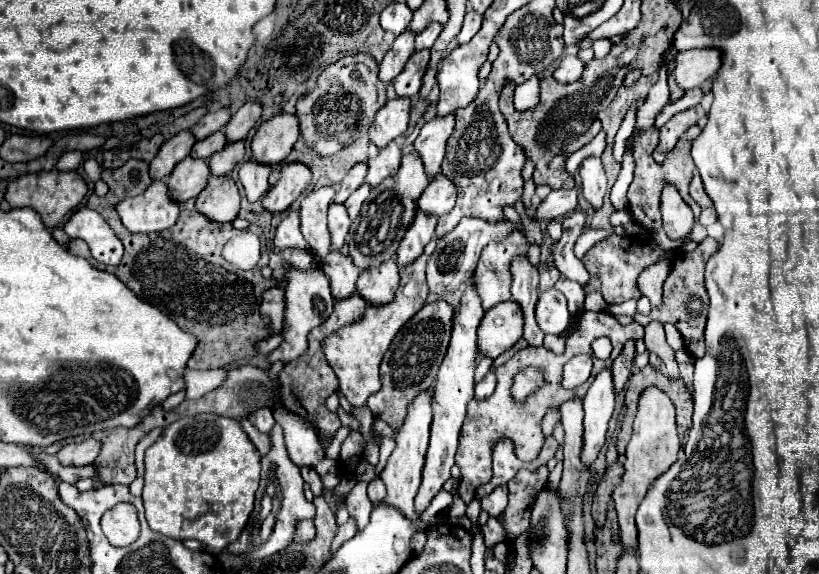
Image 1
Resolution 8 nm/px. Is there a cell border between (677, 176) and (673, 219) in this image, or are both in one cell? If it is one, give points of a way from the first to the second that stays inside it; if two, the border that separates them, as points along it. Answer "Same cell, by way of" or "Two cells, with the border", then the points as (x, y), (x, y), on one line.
Two cells, with the border (661, 227), (663, 220), (661, 217), (660, 201), (666, 185), (676, 187), (677, 193), (680, 193), (680, 196), (690, 206), (697, 219)

